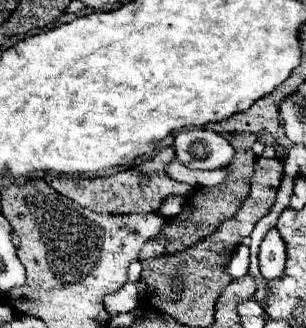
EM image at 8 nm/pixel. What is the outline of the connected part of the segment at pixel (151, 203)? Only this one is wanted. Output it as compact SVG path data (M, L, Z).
M171 146L161 148L153 158L145 160L139 166L133 166L129 170L111 174L111 176L103 176L103 178L63 178L63 176L53 176L47 174L45 182L55 188L59 194L71 198L73 202L93 210L93 212L109 212L109 214L149 214L149 212L157 212L161 202L171 196L171 194L179 194L179 196L189 196L189 192L193 190L193 186L189 184L181 184L181 182L171 182L171 178L163 172L165 164L169 164L175 158L175 150Z

